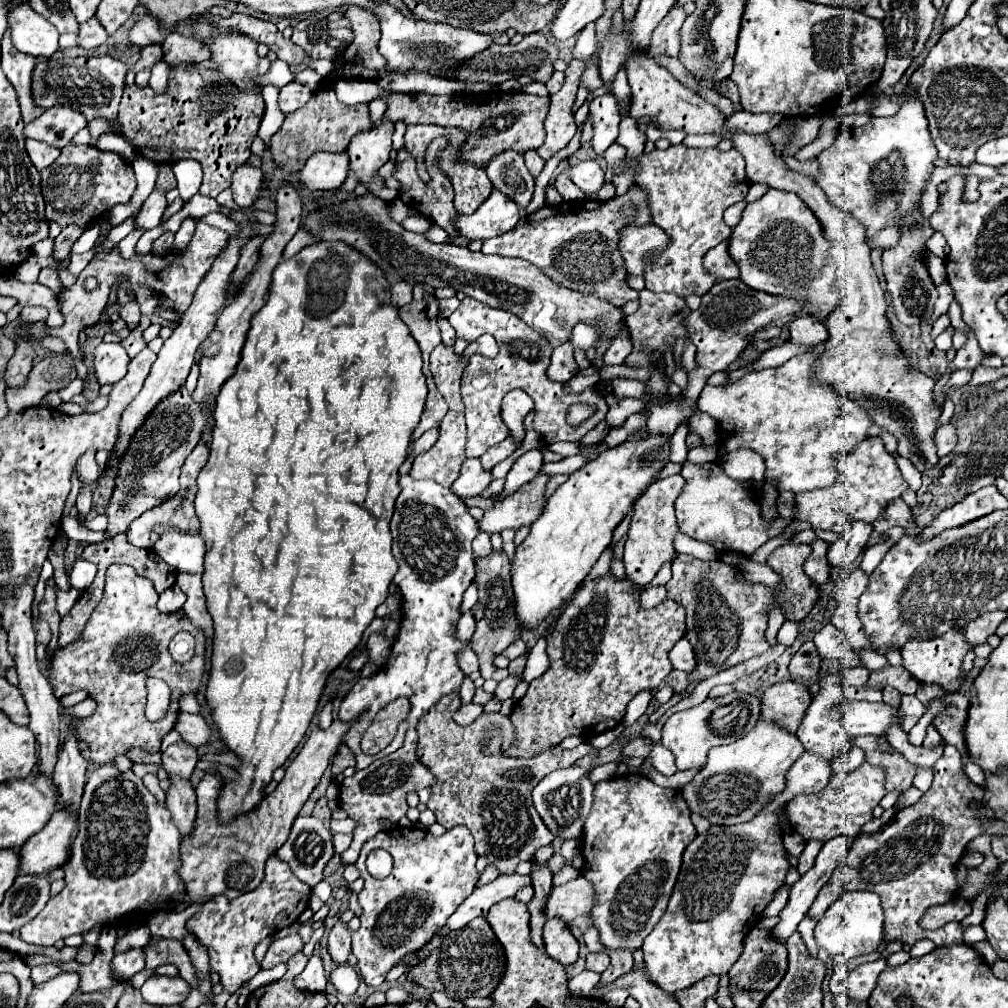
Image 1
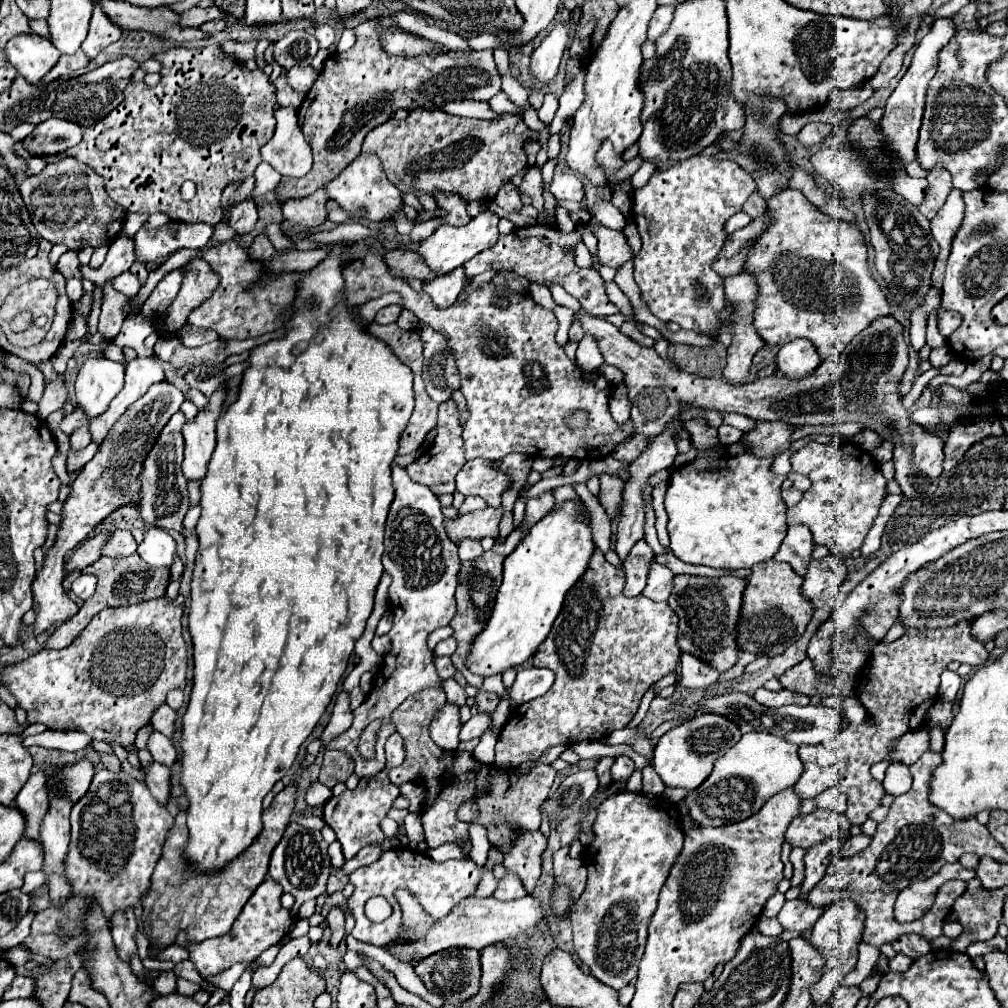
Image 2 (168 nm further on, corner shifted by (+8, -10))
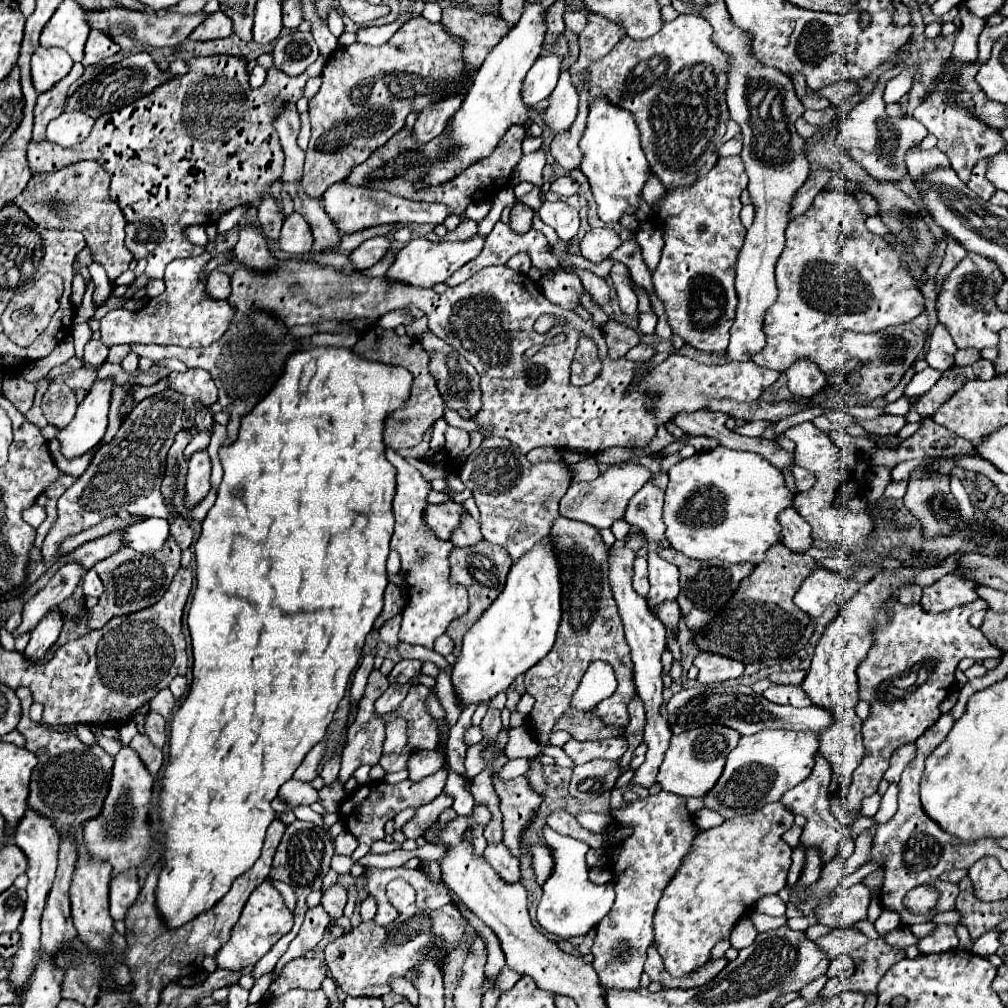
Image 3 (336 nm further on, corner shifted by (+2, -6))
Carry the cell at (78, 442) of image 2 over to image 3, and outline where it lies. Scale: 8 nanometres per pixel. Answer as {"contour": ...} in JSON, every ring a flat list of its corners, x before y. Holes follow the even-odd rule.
{"contour":[[110,379,94,381,92,391,78,405,74,419,56,435,56,439,60,441,60,453,66,459,82,457,104,437,108,425,112,387,114,385]]}

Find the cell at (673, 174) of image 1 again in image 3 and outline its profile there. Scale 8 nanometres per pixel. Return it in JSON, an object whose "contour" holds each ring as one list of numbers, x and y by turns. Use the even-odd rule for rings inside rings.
{"contour":[[740,155,736,157,720,157,714,169,698,179,690,187,678,187,676,191,668,191,664,199,660,201,660,211,658,219,662,221,664,227,664,251,660,265,652,273,654,279,654,289,656,295,662,299,666,305,666,315,668,315,668,325,672,333,680,335,684,343,688,343,694,349,714,353,714,355,724,355,728,347,728,329,734,323,736,315,736,289,734,289,734,279,736,279,736,259,738,253,744,245,744,235,746,229,740,223,740,193,748,187,748,175,744,171,744,163]]}

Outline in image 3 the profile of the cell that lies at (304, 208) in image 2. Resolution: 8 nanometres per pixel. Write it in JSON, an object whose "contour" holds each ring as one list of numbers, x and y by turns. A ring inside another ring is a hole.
{"contour":[[292,213,284,219,282,231,280,231,280,249,284,253,290,253,292,257,304,257,308,259,312,251,312,233,308,223,302,219,302,215]]}

